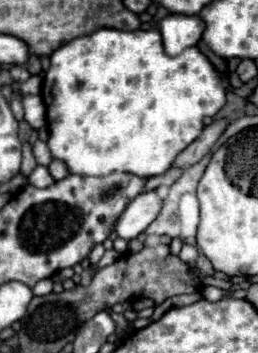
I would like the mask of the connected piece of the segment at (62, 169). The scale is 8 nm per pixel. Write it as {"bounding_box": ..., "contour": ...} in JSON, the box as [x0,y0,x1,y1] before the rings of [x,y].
{"bounding_box":[48,160,68,180],"contour":[[[52,160],[50,166],[48,166],[48,170],[50,170],[50,176],[52,176],[54,180],[62,180],[64,176],[68,176],[68,168],[66,168],[66,164],[60,162],[60,160]]]}

